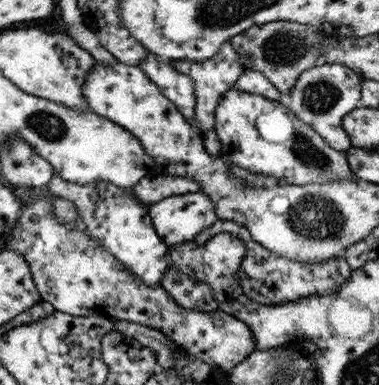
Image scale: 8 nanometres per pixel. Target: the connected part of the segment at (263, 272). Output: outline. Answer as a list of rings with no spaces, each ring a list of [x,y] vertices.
[[[217,219],[210,227],[199,231],[193,241],[203,244],[213,235],[221,232],[233,234],[233,236],[241,239],[245,245],[245,254],[243,254],[243,261],[240,265],[241,277],[243,278],[241,288],[245,296],[256,304],[274,306],[297,298],[306,298],[306,296],[330,294],[336,292],[340,284],[349,279],[351,271],[343,258],[318,262],[318,264],[304,264],[304,262],[290,260],[287,257],[281,257],[281,255],[265,250],[265,247],[251,238],[247,229],[229,220]]]

